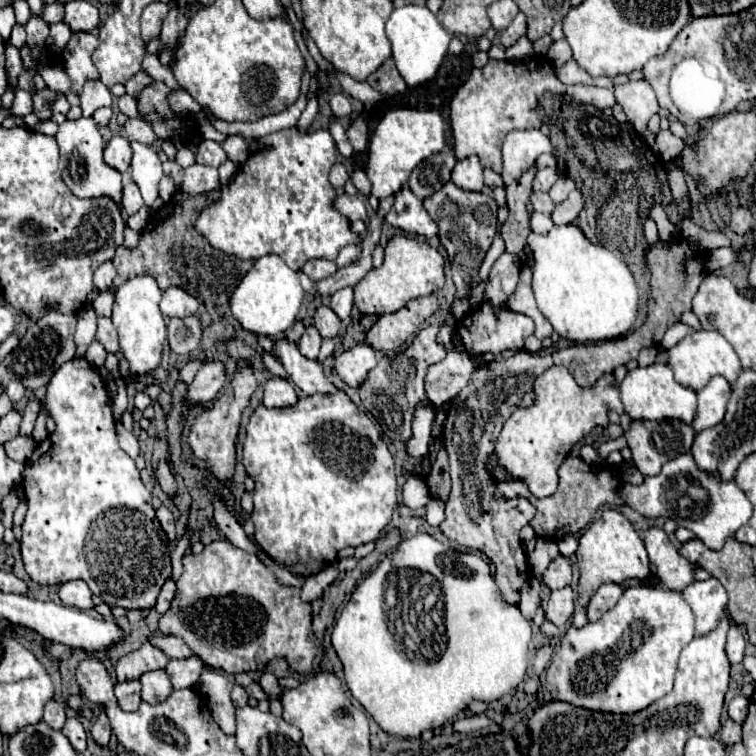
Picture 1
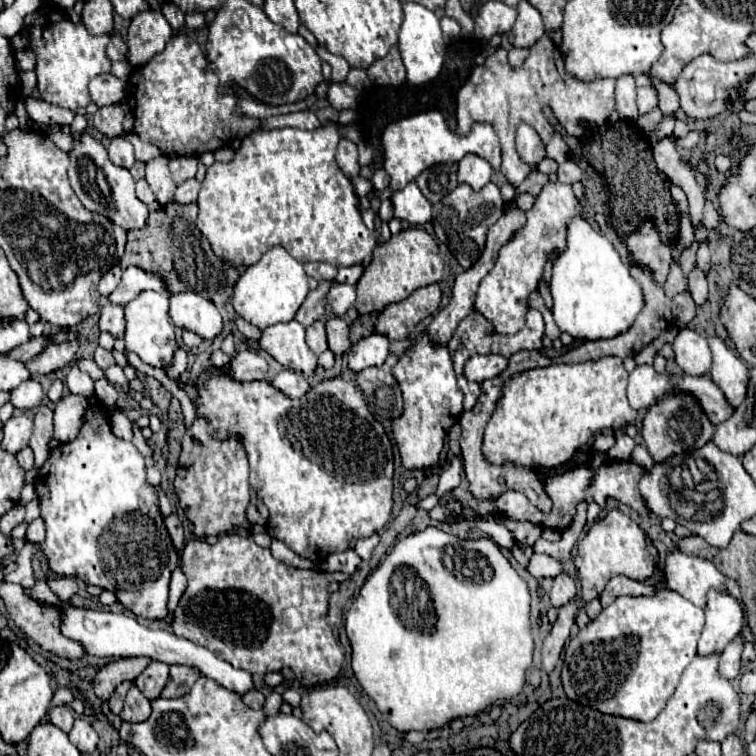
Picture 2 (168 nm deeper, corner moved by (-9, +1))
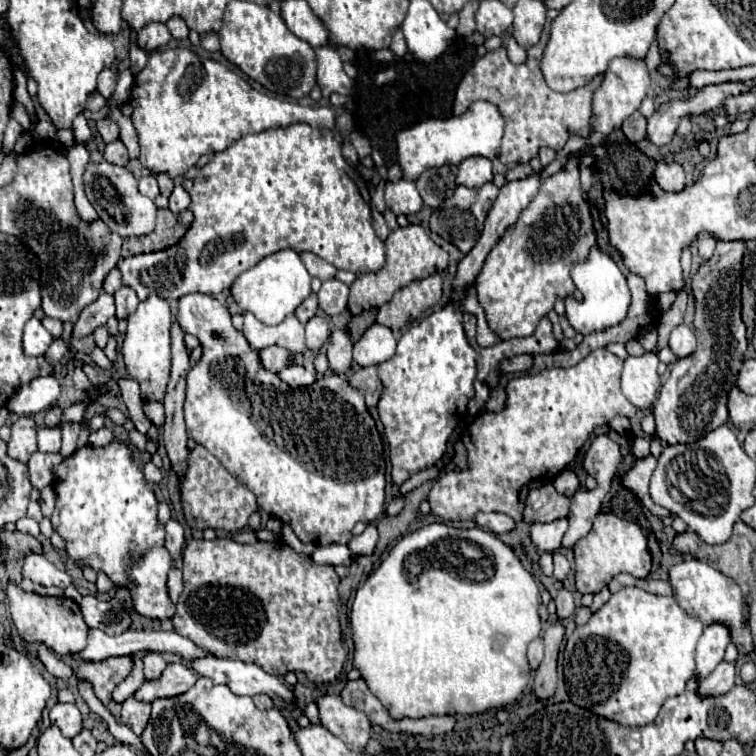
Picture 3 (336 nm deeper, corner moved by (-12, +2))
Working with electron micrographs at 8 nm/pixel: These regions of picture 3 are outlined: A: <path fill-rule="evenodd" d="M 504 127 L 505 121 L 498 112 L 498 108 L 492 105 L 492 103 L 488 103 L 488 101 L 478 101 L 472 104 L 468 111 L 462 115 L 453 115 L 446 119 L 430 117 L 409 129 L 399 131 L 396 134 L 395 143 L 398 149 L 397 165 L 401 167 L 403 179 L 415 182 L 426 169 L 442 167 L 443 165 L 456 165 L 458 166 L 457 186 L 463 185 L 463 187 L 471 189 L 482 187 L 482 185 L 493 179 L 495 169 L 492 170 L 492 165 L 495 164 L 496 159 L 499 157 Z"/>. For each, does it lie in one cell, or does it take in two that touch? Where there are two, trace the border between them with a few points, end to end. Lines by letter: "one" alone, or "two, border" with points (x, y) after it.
A: two, border (494, 161), (485, 156), (472, 155), (467, 156), (457, 165)

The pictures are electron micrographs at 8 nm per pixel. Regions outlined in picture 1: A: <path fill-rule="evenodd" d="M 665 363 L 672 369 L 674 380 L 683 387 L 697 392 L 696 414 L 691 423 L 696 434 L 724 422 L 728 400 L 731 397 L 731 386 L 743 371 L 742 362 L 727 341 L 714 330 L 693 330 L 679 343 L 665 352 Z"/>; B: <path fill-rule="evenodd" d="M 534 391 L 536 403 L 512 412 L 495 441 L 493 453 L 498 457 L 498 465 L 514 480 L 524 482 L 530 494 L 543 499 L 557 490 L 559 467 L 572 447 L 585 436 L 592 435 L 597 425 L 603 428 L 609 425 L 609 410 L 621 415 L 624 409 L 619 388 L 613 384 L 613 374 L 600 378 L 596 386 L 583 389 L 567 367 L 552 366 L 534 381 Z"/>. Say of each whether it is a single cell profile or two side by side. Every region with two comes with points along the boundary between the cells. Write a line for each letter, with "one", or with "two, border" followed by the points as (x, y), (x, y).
A: two, border (731, 385), (722, 376), (717, 375), (697, 392)
B: one

